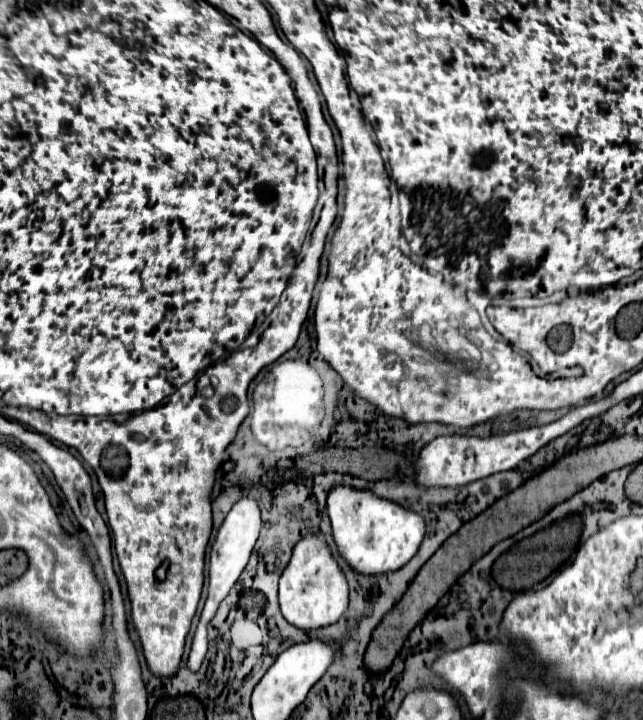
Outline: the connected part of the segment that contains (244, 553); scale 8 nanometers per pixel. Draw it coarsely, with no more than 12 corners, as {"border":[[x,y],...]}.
{"border":[[241,498],[217,532],[209,596],[187,668],[209,648],[207,626],[249,562],[259,538],[257,502]]}

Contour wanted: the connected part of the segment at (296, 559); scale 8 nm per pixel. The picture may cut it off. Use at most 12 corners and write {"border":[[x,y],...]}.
{"border":[[321,536],[297,542],[279,580],[285,620],[335,624],[347,580]]}

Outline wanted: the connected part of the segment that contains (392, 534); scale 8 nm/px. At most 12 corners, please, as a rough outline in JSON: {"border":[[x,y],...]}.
{"border":[[337,486],[327,514],[345,562],[403,568],[425,522],[367,490]]}

